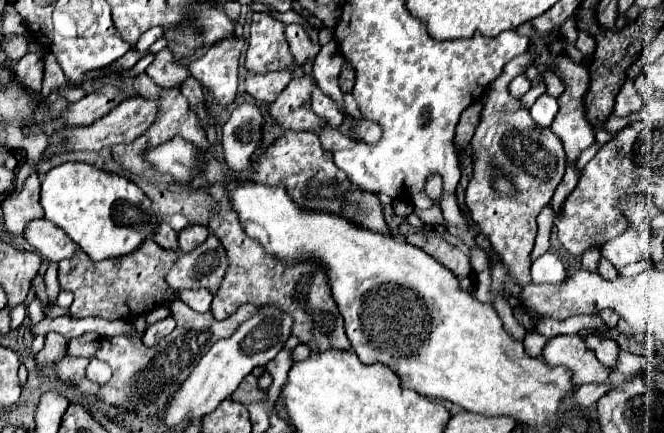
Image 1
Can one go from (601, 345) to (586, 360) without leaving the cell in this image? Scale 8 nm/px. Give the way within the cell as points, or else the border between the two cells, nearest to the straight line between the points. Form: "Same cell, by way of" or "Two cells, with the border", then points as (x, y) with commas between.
Two cells, with the border (582, 337), (582, 341), (585, 341), (585, 344), (595, 352), (600, 363), (603, 363), (604, 367), (609, 367), (613, 370)

